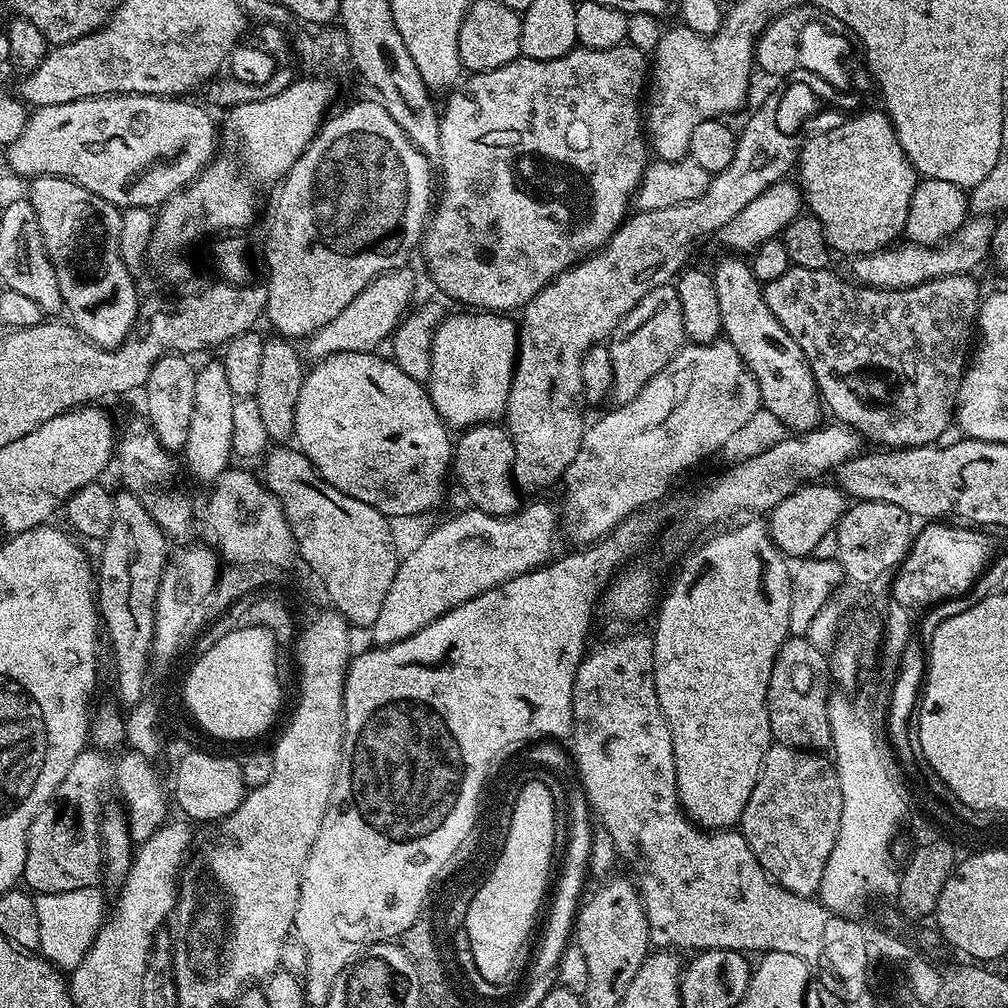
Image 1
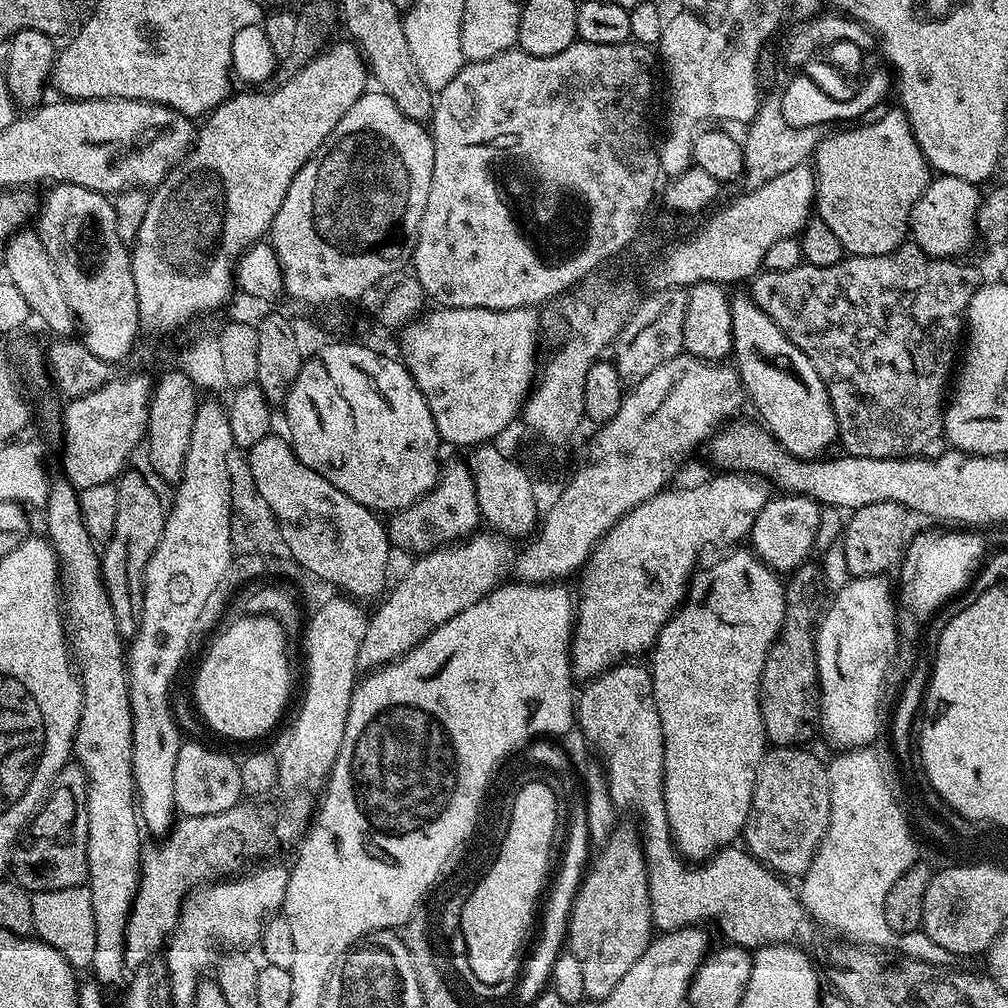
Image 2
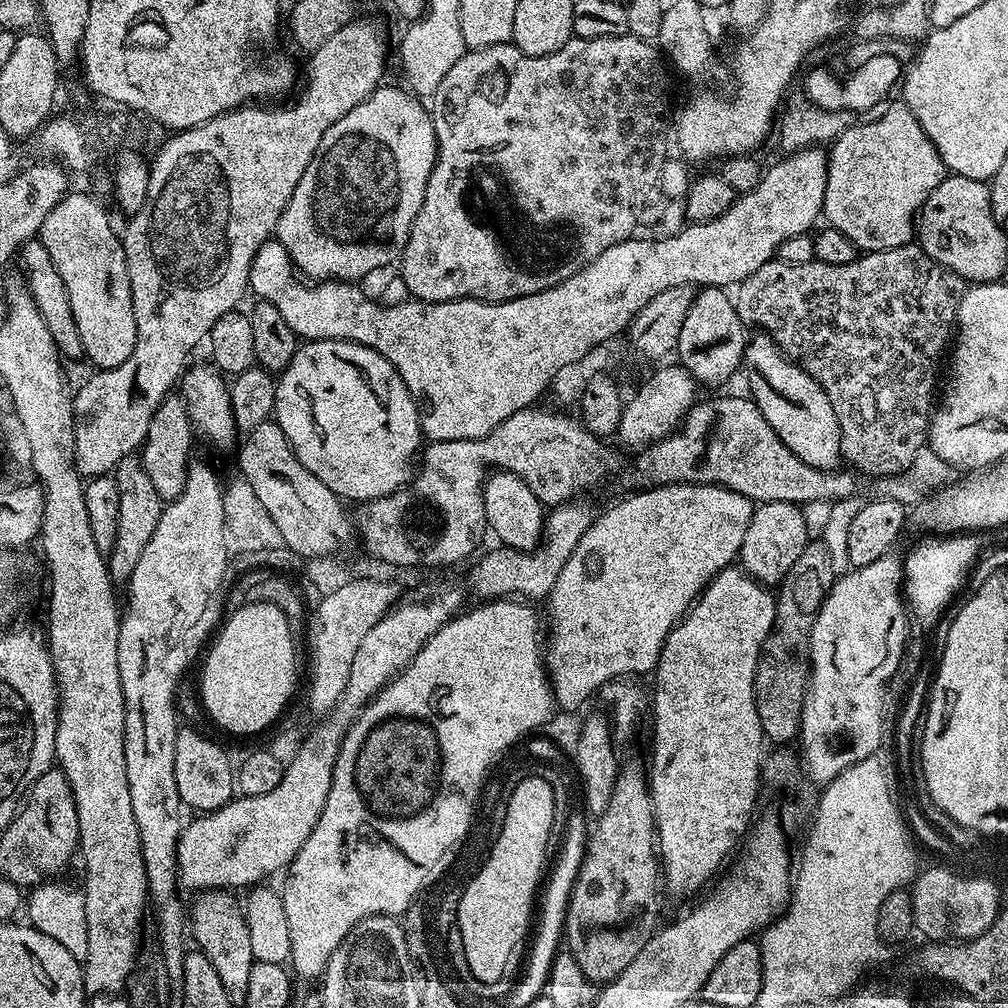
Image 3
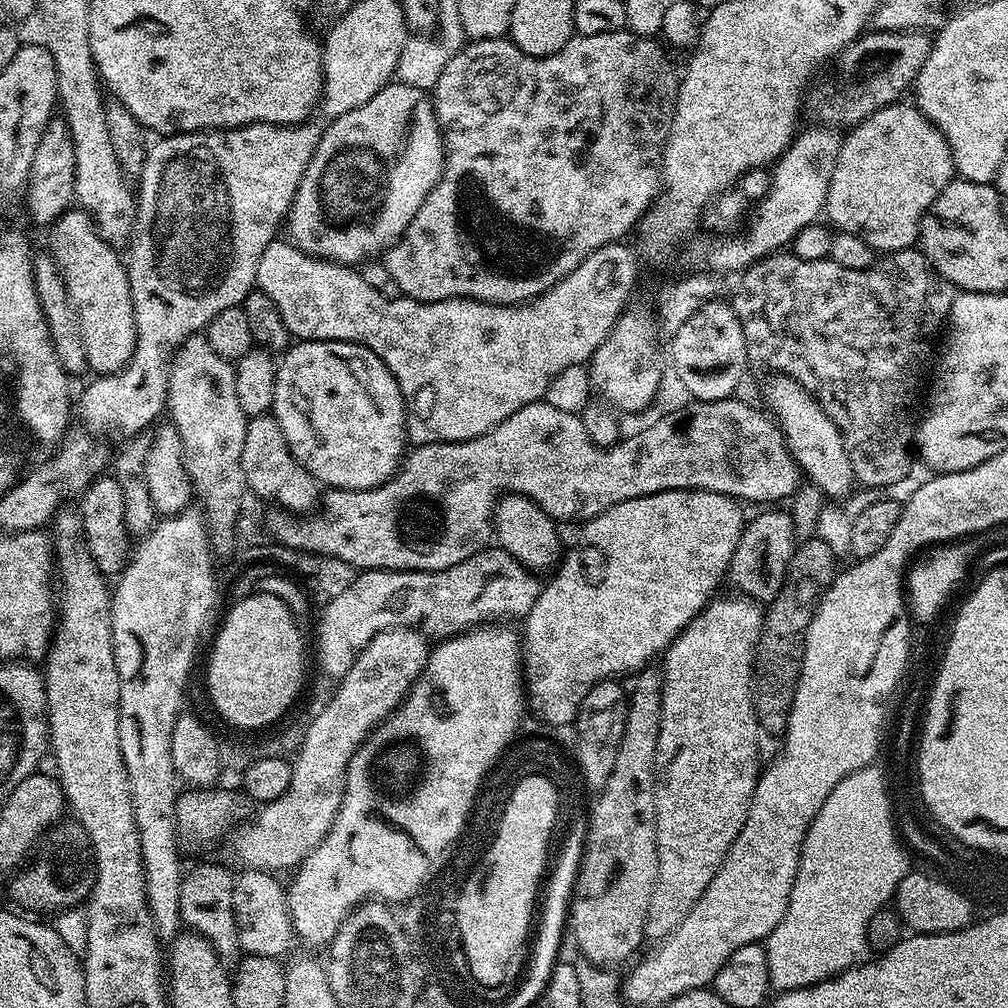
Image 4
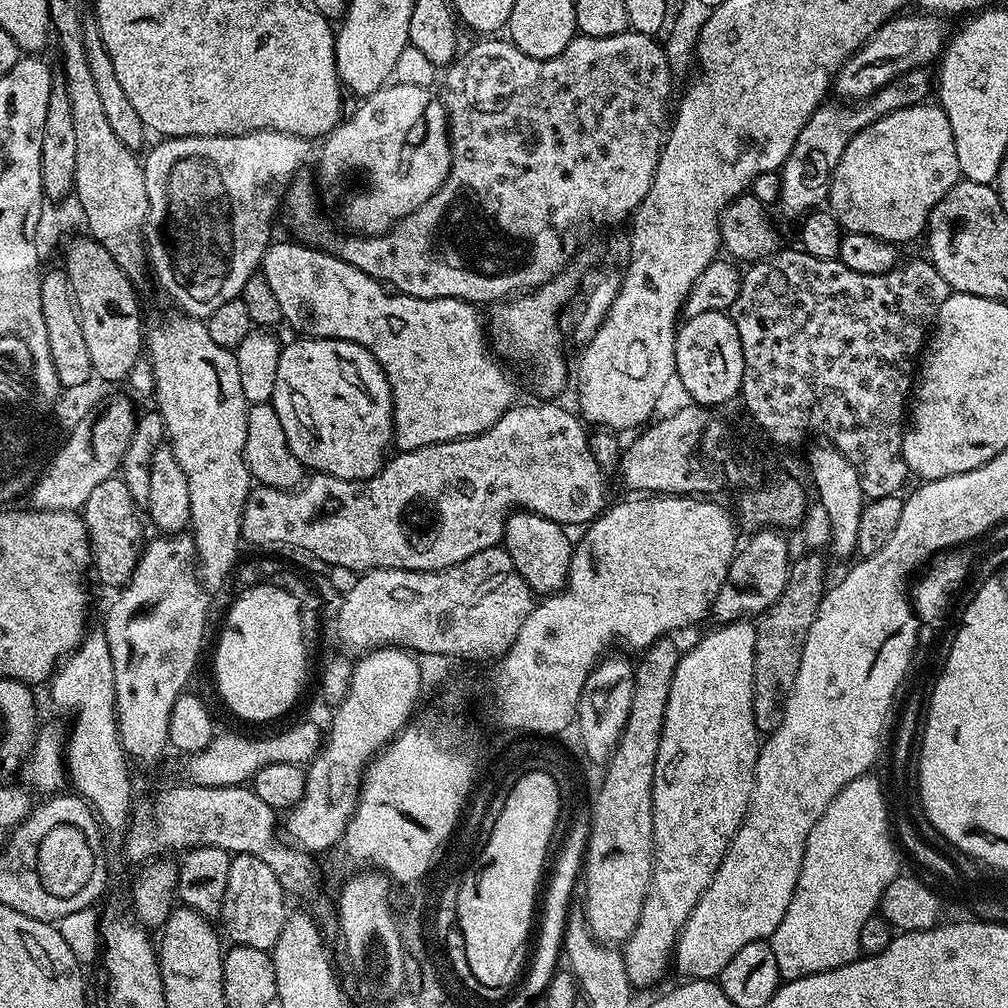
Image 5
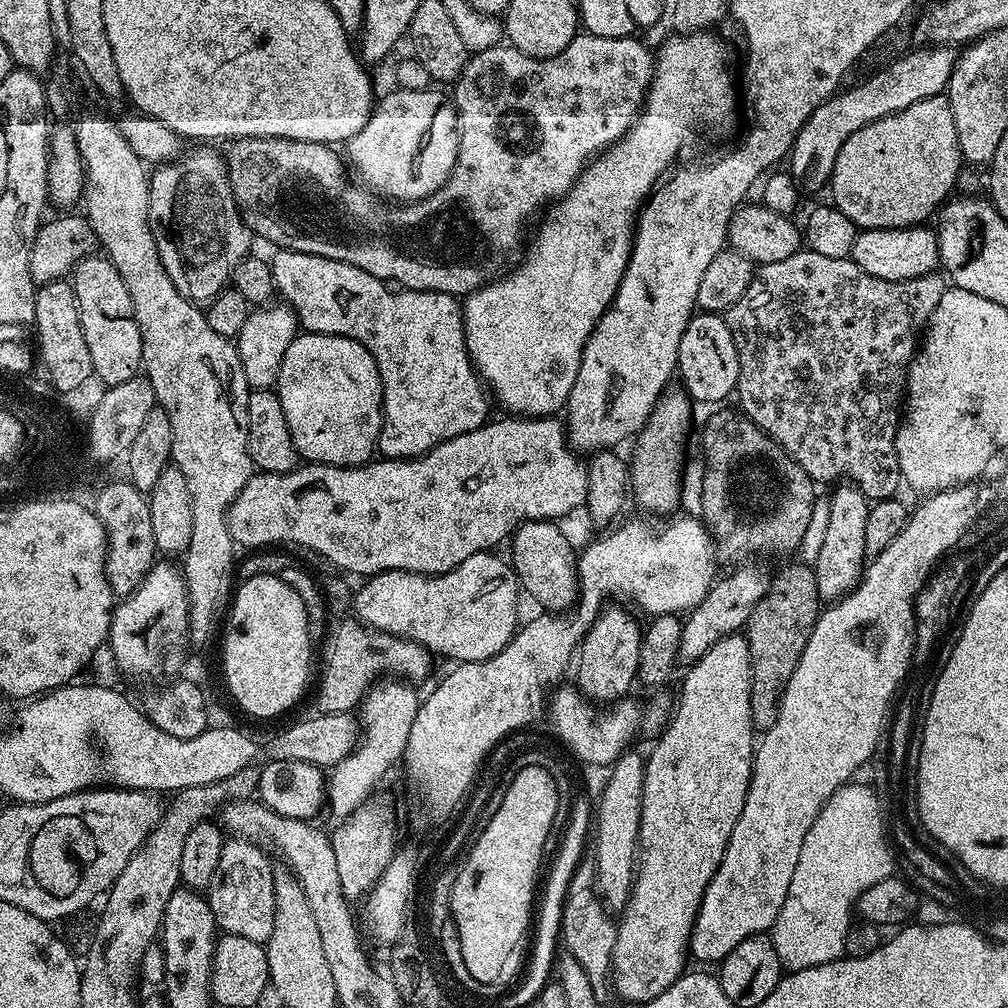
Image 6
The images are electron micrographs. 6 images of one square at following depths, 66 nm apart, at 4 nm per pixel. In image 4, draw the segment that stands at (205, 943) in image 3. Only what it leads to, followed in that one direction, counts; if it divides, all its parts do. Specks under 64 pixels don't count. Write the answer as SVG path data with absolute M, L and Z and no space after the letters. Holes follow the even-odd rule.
M200 864L183 873L180 896L180 919L191 931L204 936L225 961L232 962L241 955L240 938L234 914L236 876L224 864Z

